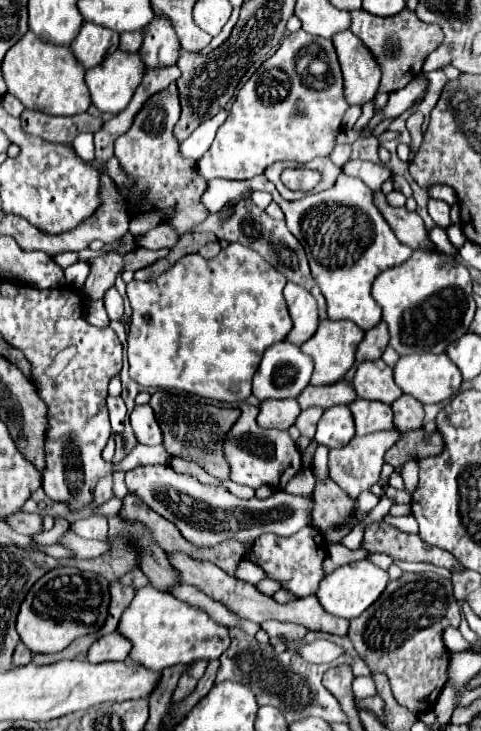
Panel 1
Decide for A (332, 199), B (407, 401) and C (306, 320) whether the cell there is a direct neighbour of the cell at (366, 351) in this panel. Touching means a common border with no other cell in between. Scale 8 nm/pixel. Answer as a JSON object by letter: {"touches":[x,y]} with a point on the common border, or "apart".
{"A":{"touches":[374,326]},"B":"apart","C":"apart"}

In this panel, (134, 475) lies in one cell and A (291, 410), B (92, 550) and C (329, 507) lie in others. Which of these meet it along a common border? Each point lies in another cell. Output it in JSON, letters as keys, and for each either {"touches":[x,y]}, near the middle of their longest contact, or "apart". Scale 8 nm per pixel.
{"A":"apart","B":"apart","C":{"touches":[312,506]}}

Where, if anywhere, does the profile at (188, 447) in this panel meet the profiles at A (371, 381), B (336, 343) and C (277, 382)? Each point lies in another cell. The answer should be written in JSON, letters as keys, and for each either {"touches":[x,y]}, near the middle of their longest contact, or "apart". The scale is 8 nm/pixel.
{"A":"apart","B":"apart","C":"apart"}

